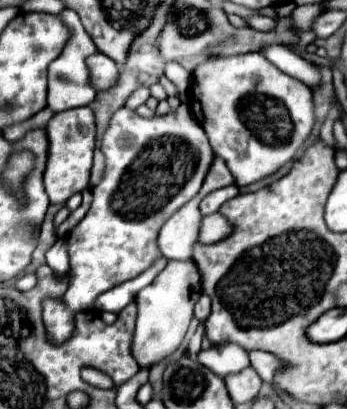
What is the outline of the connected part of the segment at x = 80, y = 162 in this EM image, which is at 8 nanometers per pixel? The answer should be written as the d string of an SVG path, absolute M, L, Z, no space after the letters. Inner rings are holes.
M82 106L54 114L52 120L46 124L46 136L48 136L48 162L44 170L44 188L52 204L62 204L72 194L82 192L88 186L96 142L94 112L88 106Z

